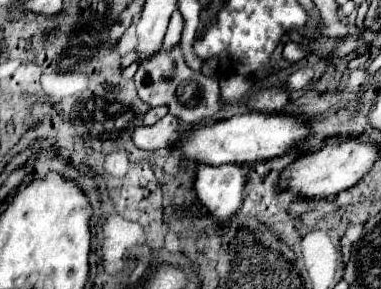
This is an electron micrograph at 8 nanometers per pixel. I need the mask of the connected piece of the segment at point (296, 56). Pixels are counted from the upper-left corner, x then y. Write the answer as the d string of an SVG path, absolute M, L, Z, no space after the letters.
M288 41L288 43L284 45L284 59L290 61L290 63L302 61L302 55L306 55L306 53L308 53L308 51L306 51L302 45L298 45L296 41Z

